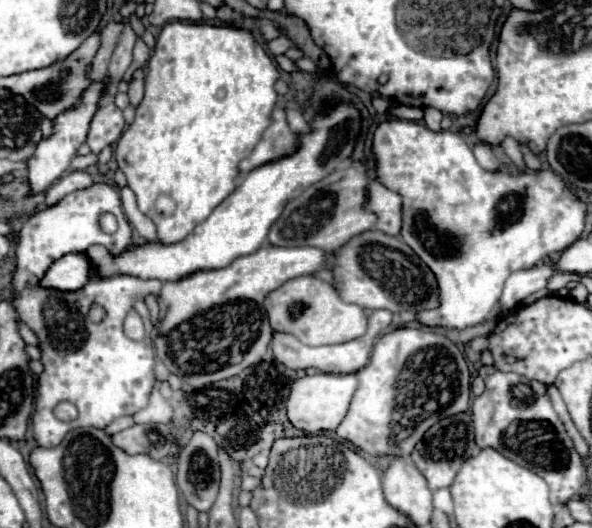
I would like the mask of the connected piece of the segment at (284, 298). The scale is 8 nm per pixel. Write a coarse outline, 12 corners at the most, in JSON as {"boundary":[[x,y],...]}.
{"boundary":[[316,276],[266,296],[276,332],[308,346],[366,334],[368,314]]}

